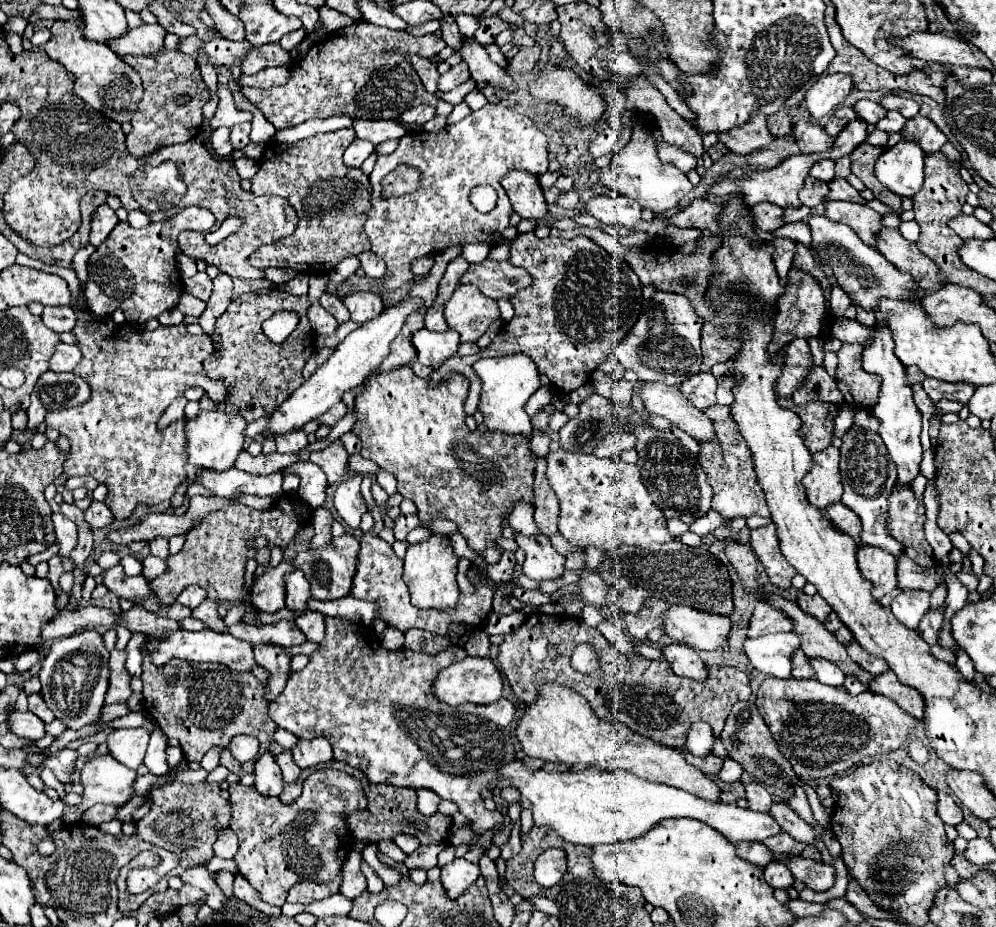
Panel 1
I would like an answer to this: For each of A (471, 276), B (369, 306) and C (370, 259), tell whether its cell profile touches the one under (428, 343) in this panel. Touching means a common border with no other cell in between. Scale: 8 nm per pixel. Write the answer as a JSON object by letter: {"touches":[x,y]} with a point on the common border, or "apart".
{"A":"apart","B":"apart","C":"apart"}

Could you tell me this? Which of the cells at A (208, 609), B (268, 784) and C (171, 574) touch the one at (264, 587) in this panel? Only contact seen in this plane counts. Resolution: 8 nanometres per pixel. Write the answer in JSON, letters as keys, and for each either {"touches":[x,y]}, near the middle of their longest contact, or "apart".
{"A":"apart","B":"apart","C":{"touches":[253,602]}}

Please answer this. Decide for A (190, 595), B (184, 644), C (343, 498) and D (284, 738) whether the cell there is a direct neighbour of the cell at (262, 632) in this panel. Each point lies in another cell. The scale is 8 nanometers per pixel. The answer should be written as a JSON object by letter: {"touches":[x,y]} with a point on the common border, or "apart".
{"A":"apart","B":{"touches":[240,638]},"C":"apart","D":"apart"}

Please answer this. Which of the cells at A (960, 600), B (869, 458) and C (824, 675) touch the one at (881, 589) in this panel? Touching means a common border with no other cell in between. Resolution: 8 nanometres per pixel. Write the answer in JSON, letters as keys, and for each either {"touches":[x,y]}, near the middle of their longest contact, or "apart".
{"A":"apart","B":{"touches":[880,548]},"C":"apart"}

